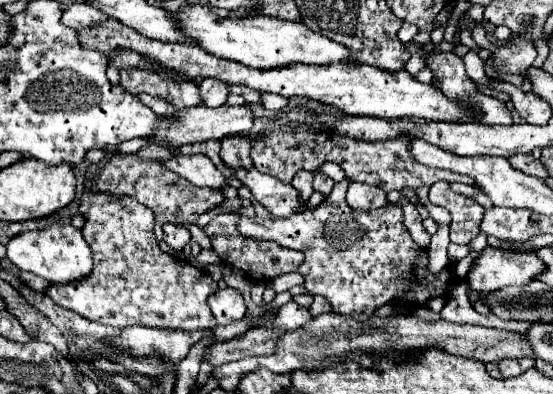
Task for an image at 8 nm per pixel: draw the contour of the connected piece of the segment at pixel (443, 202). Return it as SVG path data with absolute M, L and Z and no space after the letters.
M436 182L430 188L430 202L446 208L452 214L450 240L454 244L470 244L478 236L484 208L476 200L452 192L448 182Z

